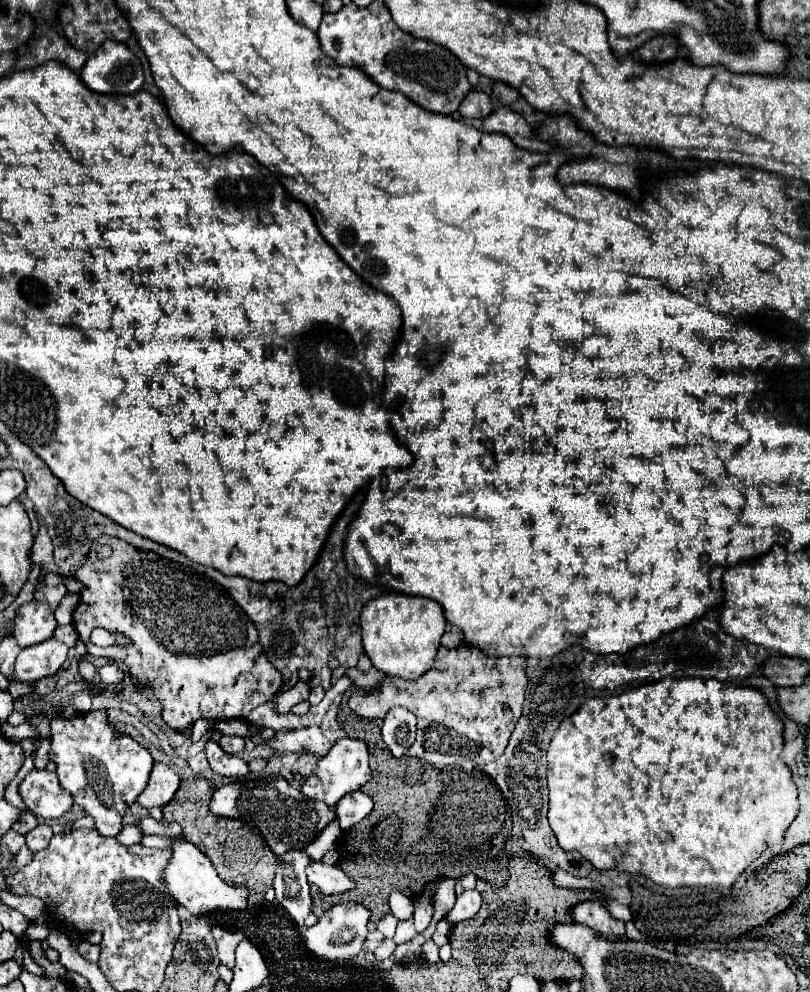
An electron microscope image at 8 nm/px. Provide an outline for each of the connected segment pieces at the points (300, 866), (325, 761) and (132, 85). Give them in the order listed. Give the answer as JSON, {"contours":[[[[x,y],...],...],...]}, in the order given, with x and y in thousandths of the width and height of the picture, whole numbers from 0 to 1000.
{"contours":[[[[354,858],[354,862],[342,864],[340,878],[340,904],[342,910],[357,918],[369,934],[374,934],[377,924],[384,920],[384,902],[377,876],[384,870],[377,858]]],[[[428,743],[419,745],[411,751],[411,755],[399,765],[391,767],[384,781],[374,787],[374,791],[372,791],[374,801],[379,801],[386,807],[399,807],[406,814],[414,814],[414,809],[421,803],[441,797],[443,793],[448,793],[458,785],[458,775],[456,775],[453,763],[456,763],[456,759],[453,759],[453,751],[448,747],[428,745]]],[[[137,39],[110,55],[98,78],[125,96],[164,96],[177,86],[169,57],[152,43]]]]}

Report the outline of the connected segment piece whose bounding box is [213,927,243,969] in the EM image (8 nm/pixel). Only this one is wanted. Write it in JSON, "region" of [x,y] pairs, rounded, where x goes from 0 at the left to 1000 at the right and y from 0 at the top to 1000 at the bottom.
{"region":[[[265,934],[263,936],[263,945],[268,949],[273,971],[288,977],[288,971],[290,971],[290,955],[298,951],[300,943],[295,939],[293,941],[285,941],[285,939],[278,939],[273,934]]]}

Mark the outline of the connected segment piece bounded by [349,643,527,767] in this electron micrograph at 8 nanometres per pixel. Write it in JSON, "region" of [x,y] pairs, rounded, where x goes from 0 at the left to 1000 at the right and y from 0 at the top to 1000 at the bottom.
{"region":[[[579,648],[562,654],[544,652],[537,670],[515,686],[478,682],[470,697],[460,701],[436,701],[431,713],[453,725],[475,723],[485,711],[495,711],[515,723],[515,745],[502,765],[525,765],[537,773],[562,773],[567,769],[599,771],[621,761],[631,737],[643,723],[648,707],[651,666],[646,662],[601,662]]]}

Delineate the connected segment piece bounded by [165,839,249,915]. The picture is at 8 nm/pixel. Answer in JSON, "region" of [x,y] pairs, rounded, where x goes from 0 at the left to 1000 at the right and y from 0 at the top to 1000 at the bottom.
{"region":[[[211,846],[214,854],[211,854],[211,868],[204,876],[204,888],[206,888],[206,896],[214,902],[214,906],[226,912],[228,916],[233,916],[238,922],[256,922],[263,918],[298,918],[305,916],[305,904],[307,904],[307,896],[305,894],[283,894],[265,878],[265,874],[260,872],[260,868],[246,860],[246,856],[241,856],[238,850],[228,848],[228,846]]]}

